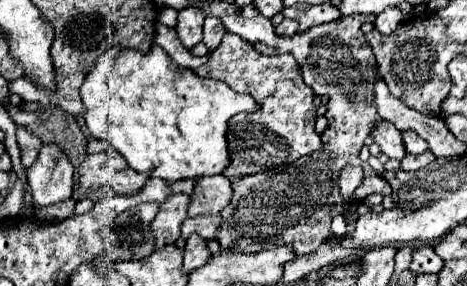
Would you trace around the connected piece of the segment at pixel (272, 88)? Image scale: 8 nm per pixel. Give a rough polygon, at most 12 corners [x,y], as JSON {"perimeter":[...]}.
{"perimeter":[[226,33],[198,77],[250,89],[224,177],[322,149],[314,91],[290,53]]}

